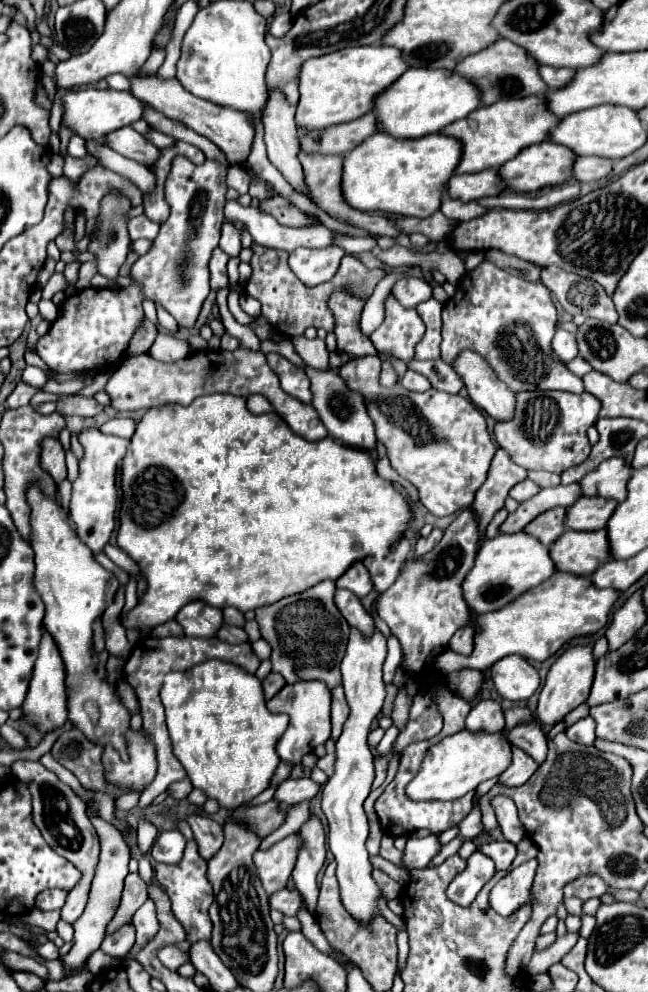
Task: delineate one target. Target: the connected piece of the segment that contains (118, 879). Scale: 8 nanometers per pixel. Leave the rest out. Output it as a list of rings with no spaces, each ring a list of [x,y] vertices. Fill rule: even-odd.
[[[92,810],[88,812],[88,816],[92,818],[92,824],[96,826],[96,832],[100,834],[100,862],[96,866],[96,878],[92,880],[92,888],[90,888],[90,900],[88,906],[84,910],[84,914],[74,922],[74,948],[62,958],[66,968],[74,968],[74,966],[84,966],[86,958],[100,948],[102,940],[104,940],[104,932],[108,922],[112,920],[112,916],[116,914],[118,902],[120,902],[120,894],[122,894],[122,886],[124,886],[124,878],[128,874],[128,860],[130,860],[130,850],[122,838],[122,834],[118,832],[118,828],[114,828],[112,824],[108,824],[106,820],[98,818]]]

